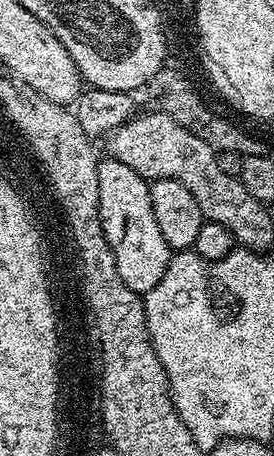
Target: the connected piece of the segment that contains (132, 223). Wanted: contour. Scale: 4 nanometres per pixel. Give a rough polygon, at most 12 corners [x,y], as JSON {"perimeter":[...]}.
{"perimeter":[[98,160],[99,215],[119,276],[142,295],[171,250],[150,182]]}

